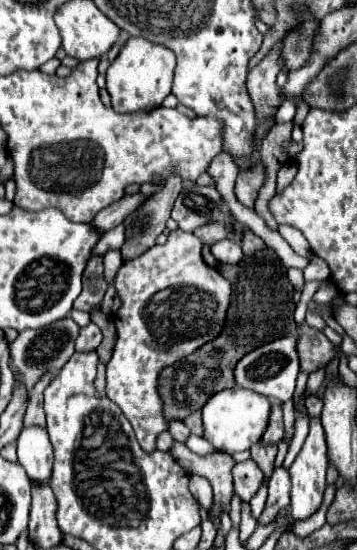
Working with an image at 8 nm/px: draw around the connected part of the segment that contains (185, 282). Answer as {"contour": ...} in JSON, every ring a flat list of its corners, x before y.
{"contour":[[170,231,164,245,154,245,144,255,124,261,116,271,114,289,120,297,120,309,114,313,112,321,116,325,116,345,112,359,106,365,106,395,122,409,126,419,136,431,136,439,146,453,156,451,156,439,162,431,168,431,168,421,162,413,162,399,158,393,158,375,164,367,176,363,184,355,200,349,204,343,220,335,226,311,230,303,230,283,202,259,202,243,194,233]]}

